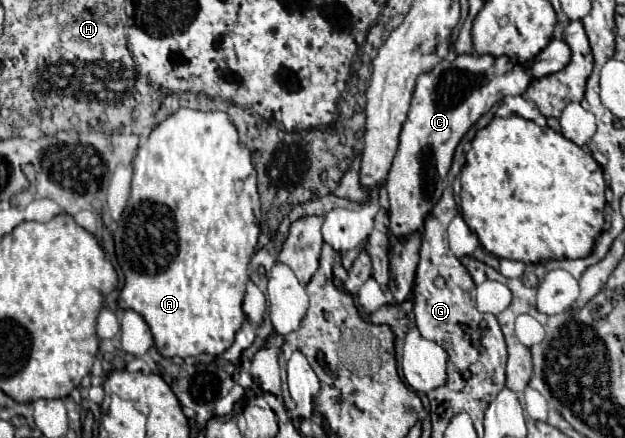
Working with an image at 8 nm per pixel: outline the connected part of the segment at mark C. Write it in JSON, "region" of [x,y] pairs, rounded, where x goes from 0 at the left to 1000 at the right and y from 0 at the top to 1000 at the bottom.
{"region":[[[883,89],[848,144],[848,158],[819,144],[813,130],[739,121],[726,139],[704,139],[685,167],[666,180],[653,276],[640,304],[640,336],[618,409],[624,450],[624,541],[650,541],[675,523],[678,495],[701,463],[714,427],[714,395],[723,354],[742,304],[806,217],[835,217],[851,180],[877,176],[902,158],[912,139],[912,112],[902,94]]]}

